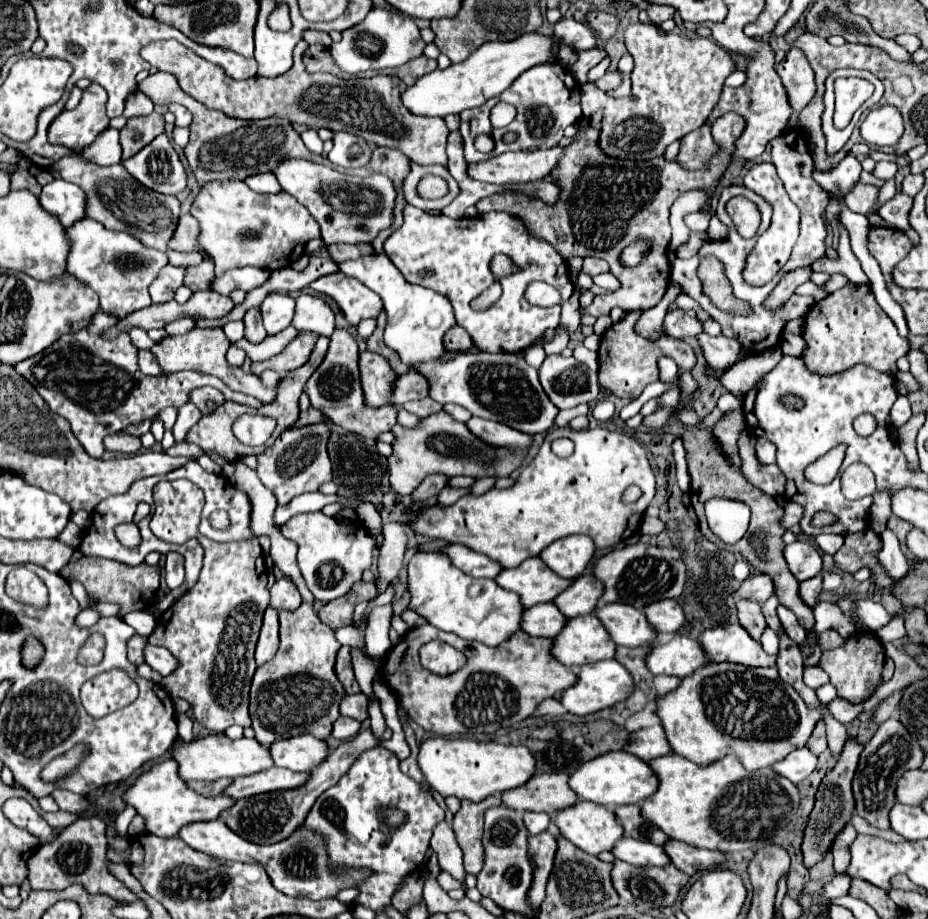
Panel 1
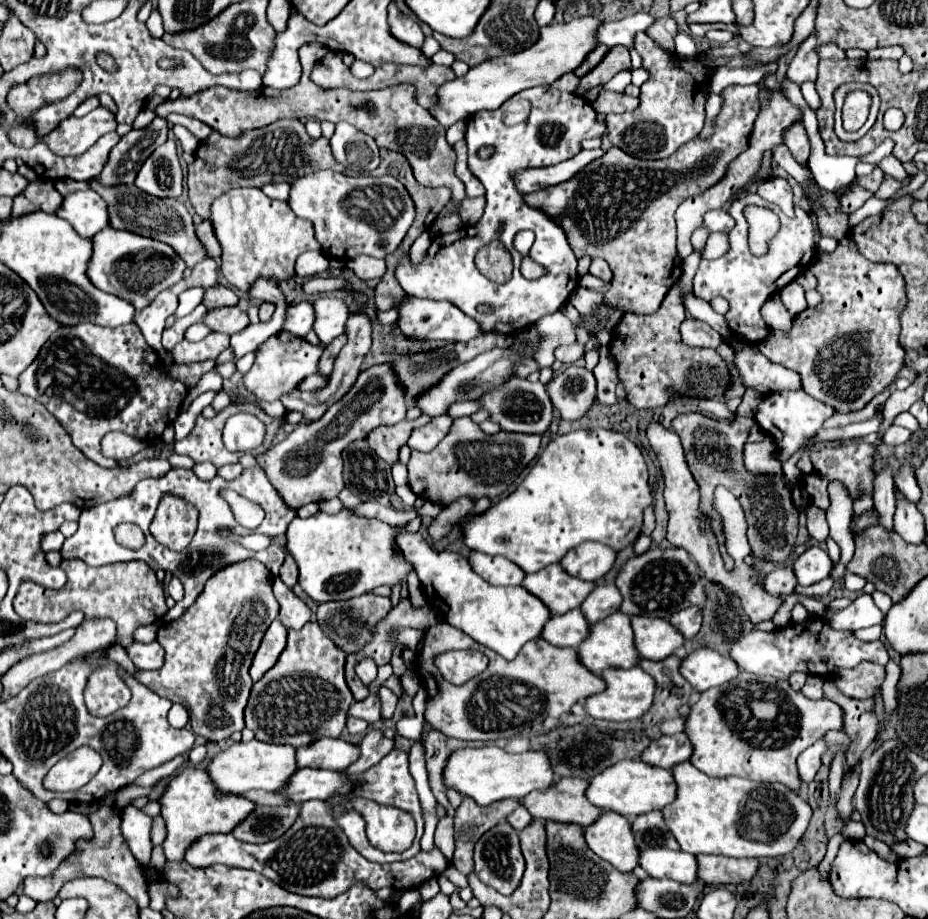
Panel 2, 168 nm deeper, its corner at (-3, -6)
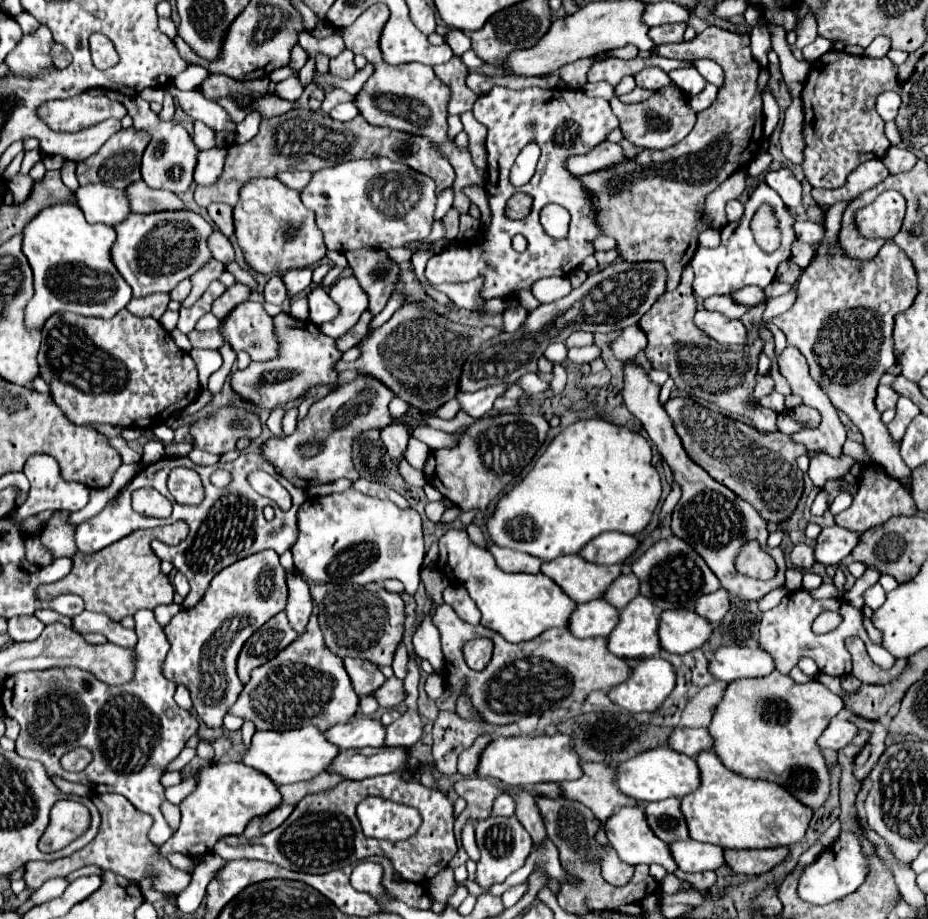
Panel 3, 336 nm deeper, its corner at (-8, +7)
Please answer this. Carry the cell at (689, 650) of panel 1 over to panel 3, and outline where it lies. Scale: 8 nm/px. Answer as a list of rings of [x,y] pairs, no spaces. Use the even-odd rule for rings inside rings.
[[[723,646],[713,654],[709,670],[717,680],[733,682],[741,678],[769,676],[775,670],[775,664],[773,658],[761,648]]]

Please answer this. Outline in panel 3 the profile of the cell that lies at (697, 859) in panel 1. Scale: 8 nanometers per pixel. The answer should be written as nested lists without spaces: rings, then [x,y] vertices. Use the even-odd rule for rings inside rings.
[[[769,848],[769,850],[725,850],[725,860],[737,874],[759,876],[771,868],[785,862],[789,848]]]

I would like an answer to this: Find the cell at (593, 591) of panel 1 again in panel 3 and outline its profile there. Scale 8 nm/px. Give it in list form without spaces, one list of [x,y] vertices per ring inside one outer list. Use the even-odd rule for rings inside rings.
[[[621,574],[611,588],[605,592],[605,600],[609,604],[613,604],[615,608],[625,608],[625,604],[629,604],[635,596],[639,594],[639,580],[633,574]]]

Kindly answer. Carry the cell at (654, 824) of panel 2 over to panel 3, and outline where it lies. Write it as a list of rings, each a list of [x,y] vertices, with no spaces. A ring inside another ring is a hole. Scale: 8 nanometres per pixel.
[[[669,798],[661,802],[649,802],[645,808],[647,822],[653,828],[655,836],[661,836],[661,840],[667,844],[689,838],[687,822],[679,806],[681,802],[677,798]]]

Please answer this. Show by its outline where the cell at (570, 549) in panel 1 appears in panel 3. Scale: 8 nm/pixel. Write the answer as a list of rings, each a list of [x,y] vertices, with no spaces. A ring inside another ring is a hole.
[[[605,532],[593,538],[579,554],[593,564],[611,566],[625,562],[639,550],[639,546],[641,542],[635,536],[625,536],[621,532]]]

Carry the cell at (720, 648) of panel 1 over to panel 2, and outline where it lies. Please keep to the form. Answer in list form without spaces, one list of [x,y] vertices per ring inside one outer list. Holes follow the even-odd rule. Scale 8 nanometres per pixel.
[[[812,617],[802,623],[790,621],[786,627],[778,629],[776,633],[766,633],[766,631],[754,629],[752,633],[740,637],[740,641],[732,643],[730,657],[736,659],[736,665],[744,671],[750,671],[754,675],[770,675],[776,679],[788,679],[790,673],[794,673],[794,671],[804,671],[808,675],[832,675],[840,667],[856,667],[862,661],[872,661],[872,663],[880,663],[880,665],[886,665],[890,661],[888,647],[882,641],[864,643],[864,641],[856,639],[852,631],[834,631],[822,619],[812,619]]]

